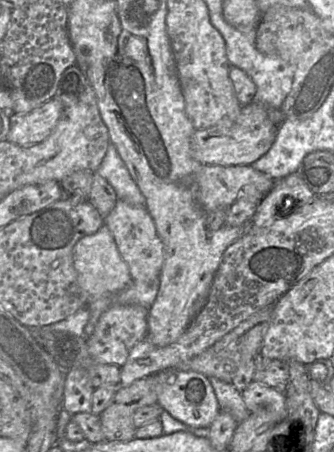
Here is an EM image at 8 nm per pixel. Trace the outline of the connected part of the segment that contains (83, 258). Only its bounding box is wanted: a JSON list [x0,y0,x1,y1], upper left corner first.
[73,225,132,306]

